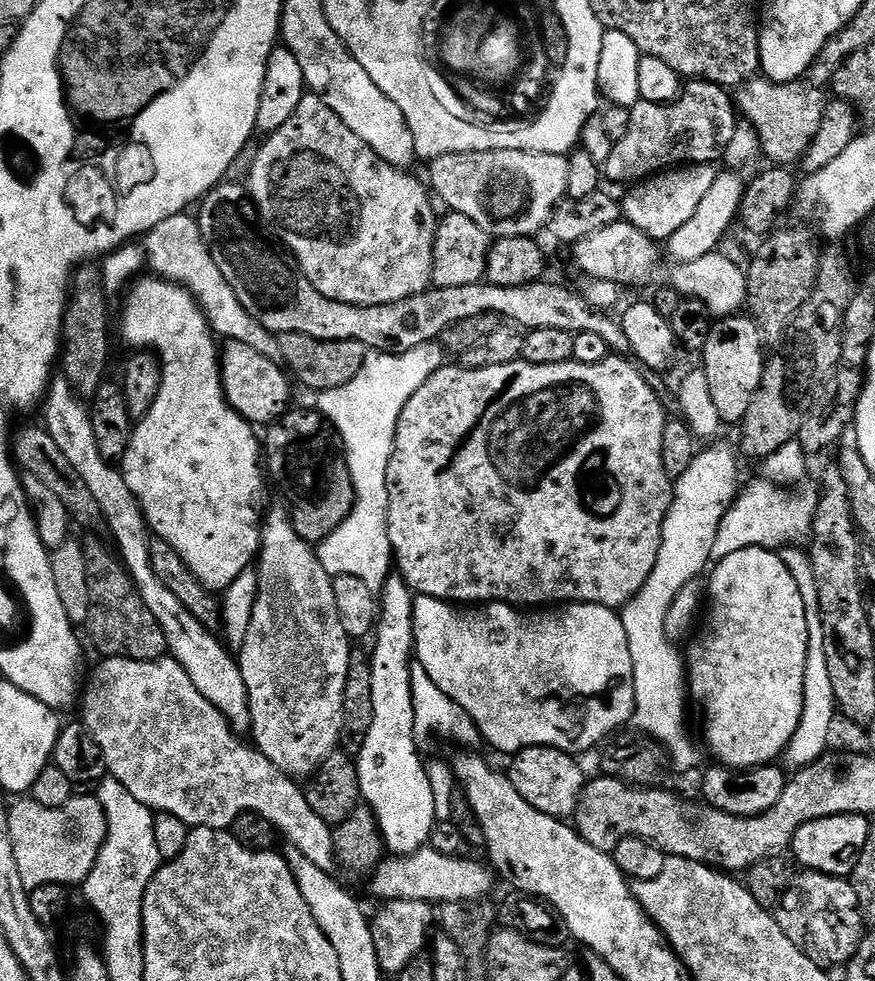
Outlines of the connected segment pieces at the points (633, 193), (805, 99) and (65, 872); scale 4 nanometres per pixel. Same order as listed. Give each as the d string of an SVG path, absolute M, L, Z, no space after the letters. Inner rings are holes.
M715 163L686 164L671 170L656 173L648 179L639 181L627 189L622 197L622 216L627 223L634 225L642 234L657 242L667 242L674 234L694 218L694 210L698 210L702 198L714 186L718 175Z
M767 78L749 80L743 88L735 93L734 103L739 115L753 124L760 139L761 153L769 156L771 163L776 166L792 166L803 161L804 153L814 142L814 134L818 134L818 126L822 126L822 114L826 103L826 92L823 88L816 88L807 82L793 82L791 84L775 84Z
M96 794L73 795L66 806L38 806L31 798L20 798L8 809L8 829L13 841L28 840L28 864L32 868L56 868L55 883L83 885L94 870L98 854L108 837L106 814Z

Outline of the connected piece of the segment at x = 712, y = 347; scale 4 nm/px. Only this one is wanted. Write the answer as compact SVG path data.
M747 314L726 316L713 323L710 338L706 338L702 353L702 367L706 383L710 386L714 407L725 425L736 426L746 418L746 410L750 410L750 401L764 377L764 348L766 349L766 341L760 327Z

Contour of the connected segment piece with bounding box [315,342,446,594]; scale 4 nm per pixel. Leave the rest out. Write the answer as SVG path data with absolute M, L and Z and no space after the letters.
M433 342L414 346L414 350L405 352L378 352L369 354L362 370L346 382L346 386L338 386L334 390L326 390L319 393L318 411L321 416L327 418L336 429L339 443L344 445L344 457L350 470L350 478L354 486L354 502L346 522L334 530L319 544L315 545L318 562L328 571L329 576L341 576L351 574L354 578L359 578L369 590L378 594L383 590L384 583L387 582L390 571L393 569L392 547L390 546L390 534L388 533L388 487L386 486L386 470L390 466L390 454L394 450L394 438L396 437L396 427L398 418L402 410L406 410L406 402L418 394L422 387L422 382L430 378L439 368L445 367L446 353L439 343Z

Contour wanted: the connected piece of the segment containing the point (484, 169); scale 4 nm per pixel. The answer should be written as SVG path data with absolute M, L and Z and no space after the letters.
M526 150L446 154L431 161L430 188L444 199L445 209L466 214L490 237L535 237L536 231L547 225L557 204L565 199L568 159L568 156Z

